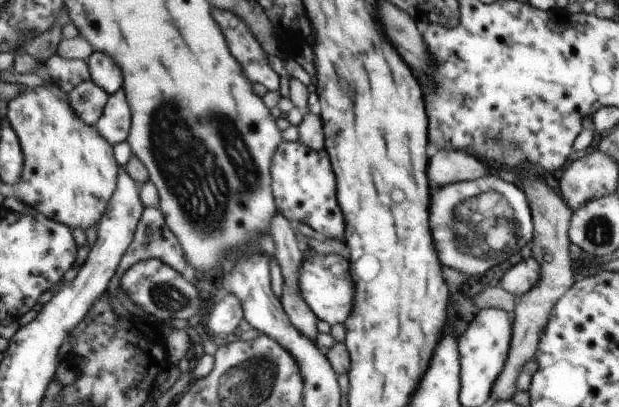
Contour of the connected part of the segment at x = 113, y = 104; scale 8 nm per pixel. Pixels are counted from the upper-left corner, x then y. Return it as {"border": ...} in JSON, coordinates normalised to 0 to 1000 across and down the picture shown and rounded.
{"border":[[[194,219],[176,236],[171,260],[166,263],[166,280],[155,305],[158,329],[170,337],[178,359],[204,346],[212,310],[212,285],[204,231]]]}

